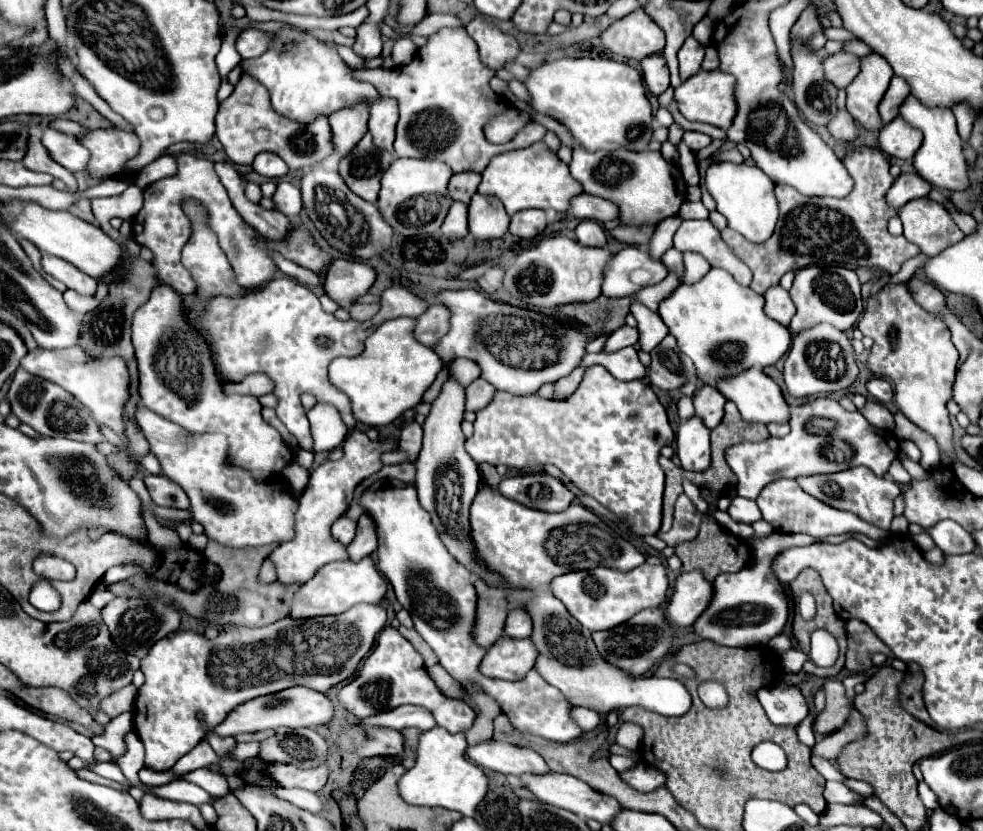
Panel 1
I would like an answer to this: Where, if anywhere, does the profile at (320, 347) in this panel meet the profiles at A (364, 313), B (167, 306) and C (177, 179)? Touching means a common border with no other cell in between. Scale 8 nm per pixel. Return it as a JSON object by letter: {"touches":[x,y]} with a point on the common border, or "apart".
{"A":{"touches":[367,319]},"B":{"touches":[210,353]},"C":{"touches":[261,286]}}

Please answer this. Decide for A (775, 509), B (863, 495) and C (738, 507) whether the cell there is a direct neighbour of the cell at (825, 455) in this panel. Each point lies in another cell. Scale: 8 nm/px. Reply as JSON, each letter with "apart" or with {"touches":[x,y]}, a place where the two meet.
{"A":{"touches":[773,481]},"B":{"touches":[842,470]},"C":{"touches":[745,496]}}

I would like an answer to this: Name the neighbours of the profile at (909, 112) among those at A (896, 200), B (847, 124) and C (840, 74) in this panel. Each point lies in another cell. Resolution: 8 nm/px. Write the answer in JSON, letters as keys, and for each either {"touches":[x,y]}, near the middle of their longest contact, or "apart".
{"A":{"touches":[923,178]},"B":"apart","C":"apart"}

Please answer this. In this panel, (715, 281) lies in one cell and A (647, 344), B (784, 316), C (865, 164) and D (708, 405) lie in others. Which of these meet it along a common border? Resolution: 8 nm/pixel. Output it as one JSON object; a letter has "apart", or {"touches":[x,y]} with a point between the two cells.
{"A":{"touches":[663,322]},"B":{"touches":[771,317]},"C":{"touches":[755,291]},"D":{"touches":[708,385]}}

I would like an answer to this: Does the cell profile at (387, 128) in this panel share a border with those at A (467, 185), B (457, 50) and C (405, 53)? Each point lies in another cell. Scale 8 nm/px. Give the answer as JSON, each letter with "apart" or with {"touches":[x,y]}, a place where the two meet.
{"A":"apart","B":{"touches":[397,117]},"C":"apart"}

